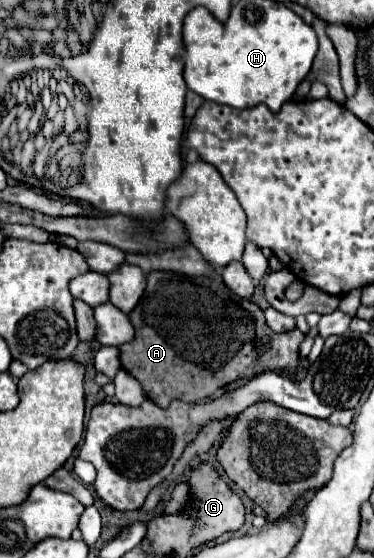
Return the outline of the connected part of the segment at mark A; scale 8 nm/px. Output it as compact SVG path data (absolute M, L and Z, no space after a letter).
M151 272L147 274L145 294L129 314L129 320L135 326L135 340L119 346L121 366L143 384L147 398L161 408L167 408L175 398L197 402L203 400L203 396L213 394L217 390L217 374L223 374L229 382L229 360L233 360L233 356L299 356L299 344L305 338L297 328L285 334L273 332L265 324L261 308L229 290L221 276L191 278L175 272Z

